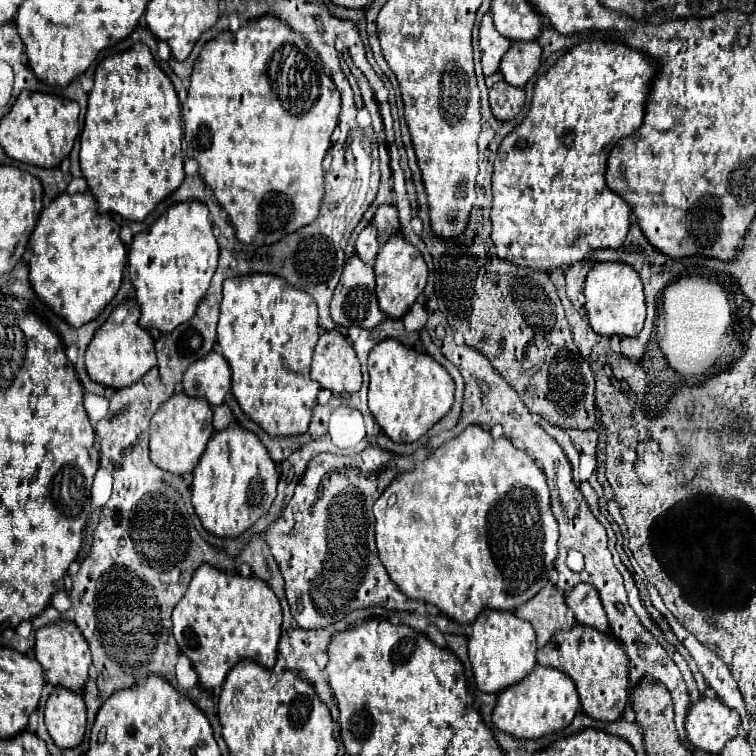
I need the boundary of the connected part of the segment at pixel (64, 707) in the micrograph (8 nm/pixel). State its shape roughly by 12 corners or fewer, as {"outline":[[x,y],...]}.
{"outline":[[56,686],[44,706],[46,728],[60,748],[86,732],[80,694]]}

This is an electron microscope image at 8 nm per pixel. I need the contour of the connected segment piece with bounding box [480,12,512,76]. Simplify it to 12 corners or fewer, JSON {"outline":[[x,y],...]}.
{"outline":[[490,12],[480,22],[484,76],[498,70],[512,42],[498,34]]}

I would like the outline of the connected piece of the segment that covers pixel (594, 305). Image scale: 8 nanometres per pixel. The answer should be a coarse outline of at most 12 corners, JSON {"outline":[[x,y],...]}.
{"outline":[[624,262],[588,272],[586,314],[602,336],[636,336],[640,274]]}

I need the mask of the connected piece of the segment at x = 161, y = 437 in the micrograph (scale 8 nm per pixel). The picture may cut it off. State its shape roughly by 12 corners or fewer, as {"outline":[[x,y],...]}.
{"outline":[[184,392],[150,422],[150,458],[192,472],[212,434],[212,406]]}

